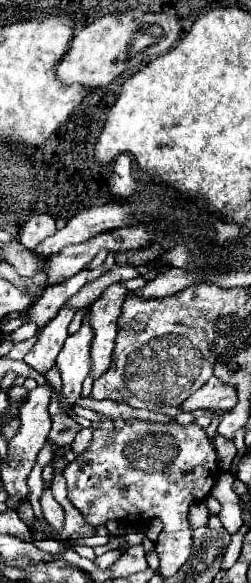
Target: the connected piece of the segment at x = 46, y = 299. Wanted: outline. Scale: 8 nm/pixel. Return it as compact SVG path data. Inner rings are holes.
M94 269L94 271L80 271L74 277L70 277L64 283L58 285L50 285L44 295L40 297L40 301L36 305L32 305L32 309L28 311L26 321L34 321L38 327L44 327L50 319L54 319L54 315L58 313L58 309L66 303L66 299L70 299L76 291L80 291L88 281L98 279L104 273L104 269Z

